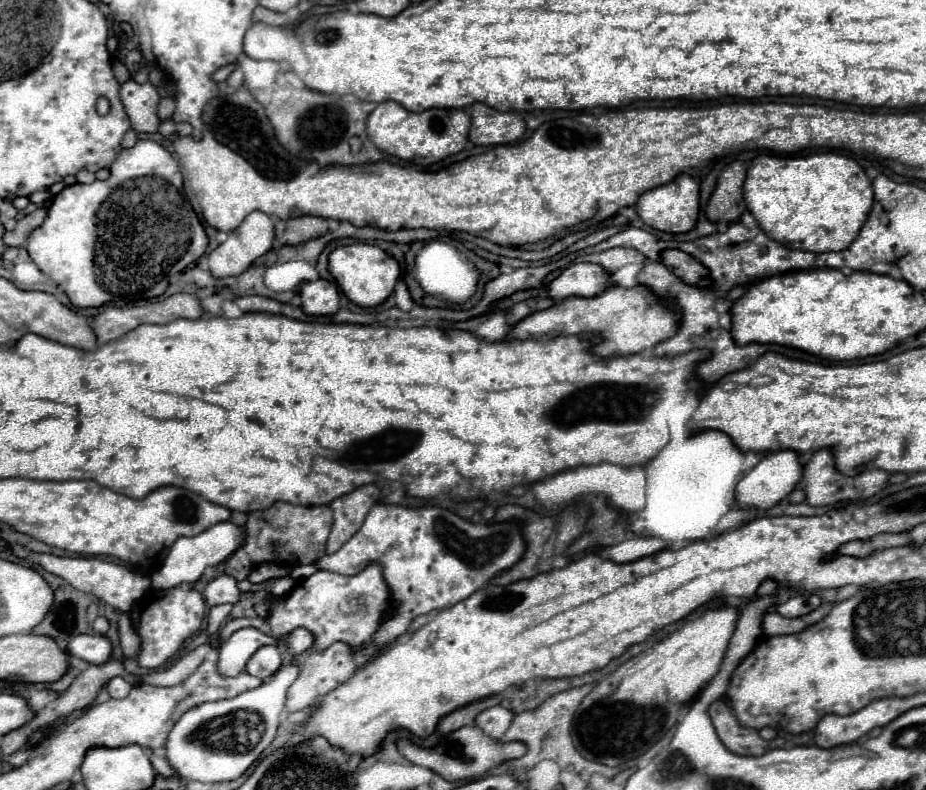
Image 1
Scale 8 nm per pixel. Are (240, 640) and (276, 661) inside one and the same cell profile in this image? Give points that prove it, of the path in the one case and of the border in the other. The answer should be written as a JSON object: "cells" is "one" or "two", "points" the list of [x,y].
{"cells":"two","points":[[245,671],[245,667],[248,663],[248,660],[254,655],[254,652],[256,652],[256,650],[259,650],[262,646],[265,645],[278,645]]}

